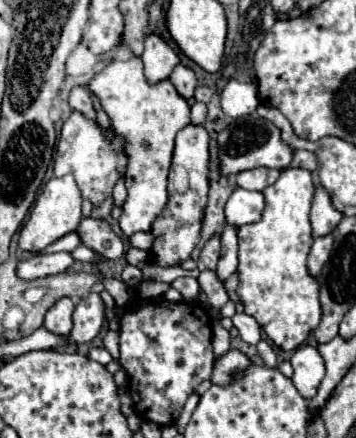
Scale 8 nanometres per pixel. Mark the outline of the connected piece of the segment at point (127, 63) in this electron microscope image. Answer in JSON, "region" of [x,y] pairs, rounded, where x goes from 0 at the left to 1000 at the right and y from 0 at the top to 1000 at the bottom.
{"region":[[[371,128],[365,137],[315,137],[298,146],[298,155],[270,169],[253,183],[253,205],[281,224],[287,247],[298,251],[315,292],[354,315],[354,352],[365,361],[360,384],[354,384],[354,429],[360,429],[360,457],[343,470],[343,493],[337,493],[337,521],[354,539],[371,539],[376,530],[416,530],[427,502],[455,484],[461,466],[472,461],[472,438],[466,438],[466,406],[472,388],[483,374],[483,342],[489,342],[489,315],[500,297],[534,283],[534,237],[500,215],[500,205],[483,196],[478,183],[444,187],[438,196],[416,192],[404,178],[404,146],[393,142],[388,128]]]}

